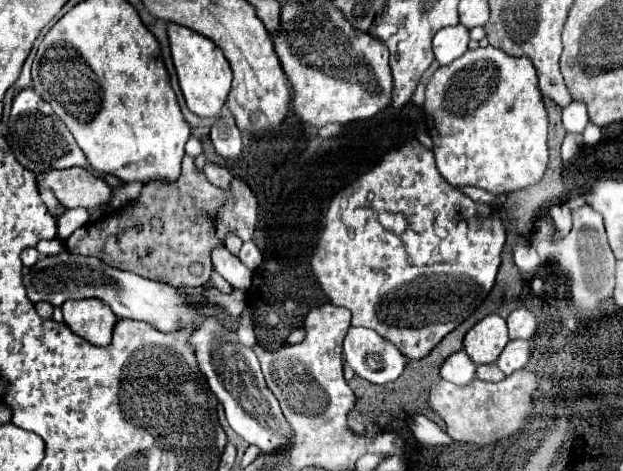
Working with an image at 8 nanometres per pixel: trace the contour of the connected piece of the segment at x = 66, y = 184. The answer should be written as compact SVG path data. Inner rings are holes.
M70 167L70 169L54 169L44 173L42 187L50 187L58 201L72 209L72 207L88 207L96 209L112 199L110 185L102 179L92 175L84 167Z

